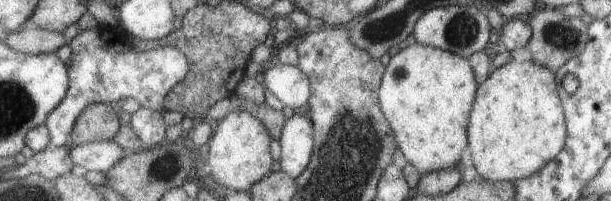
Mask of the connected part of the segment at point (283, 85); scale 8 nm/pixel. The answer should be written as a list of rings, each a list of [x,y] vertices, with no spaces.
[[[274,61],[274,66],[263,72],[262,80],[285,106],[306,109],[310,103],[312,81],[299,66]]]

